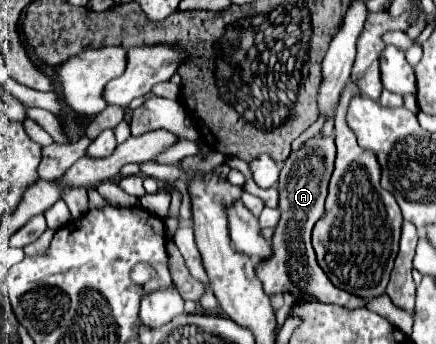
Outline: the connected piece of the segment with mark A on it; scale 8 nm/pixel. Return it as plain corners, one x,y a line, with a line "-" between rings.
315,136
307,140
307,144
289,156
289,160
281,166
281,178
279,178
279,210
281,220
275,228
271,246
273,246
273,260
269,264
257,264
257,276
263,282
265,292
271,296
275,292
289,290
293,294
309,292
319,302
325,304
339,304
345,308
361,308
365,306
359,296
351,296
349,292
343,292
331,284
327,274
319,268
315,260
315,252
311,248
311,230
315,222
325,214
325,198
327,198
327,186
333,172
333,160
335,160
335,144
331,138

